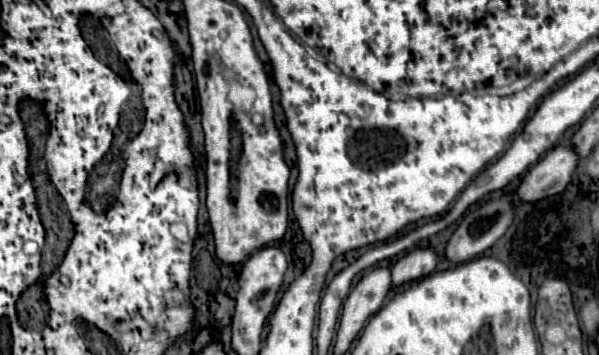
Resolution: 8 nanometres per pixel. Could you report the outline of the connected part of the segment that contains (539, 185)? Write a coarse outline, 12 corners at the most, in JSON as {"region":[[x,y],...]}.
{"region":[[570,146],[550,150],[520,182],[522,202],[560,194],[578,164]]}

